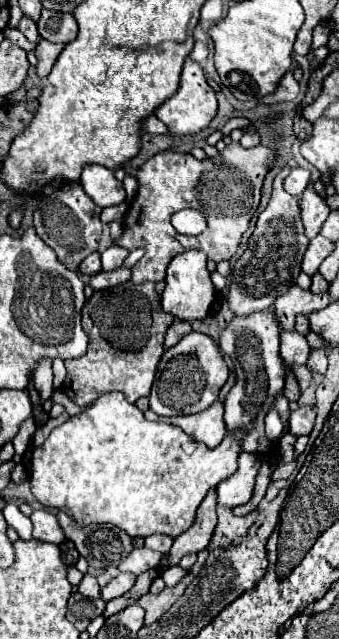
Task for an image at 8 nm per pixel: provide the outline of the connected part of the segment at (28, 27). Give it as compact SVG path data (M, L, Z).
M22 17L20 19L20 23L18 23L18 27L16 27L30 43L36 43L38 41L38 31L36 31L36 23L34 21L30 21L30 17Z

